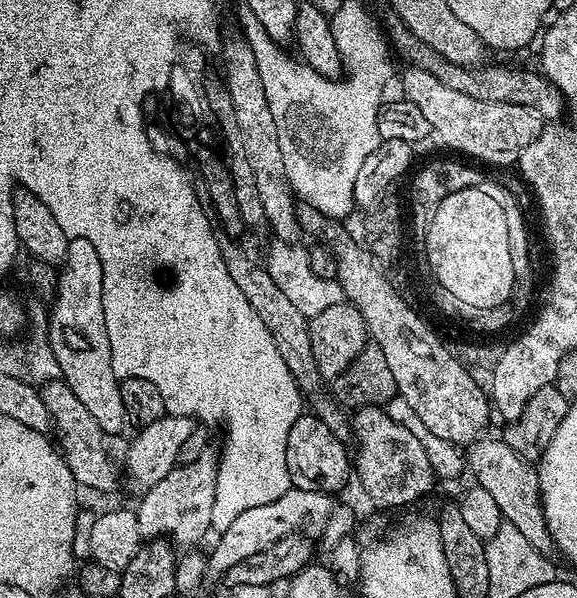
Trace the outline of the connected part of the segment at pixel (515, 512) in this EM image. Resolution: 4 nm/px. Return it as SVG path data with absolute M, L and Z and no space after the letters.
M497 439L497 441L485 440L478 440L468 446L467 449L467 469L470 474L473 472L474 478L472 480L481 485L483 491L487 491L493 496L504 520L513 523L514 527L518 528L537 552L550 556L554 552L555 546L553 537L549 533L549 526L546 523L545 512L542 510L541 484L537 482L536 472L531 468L530 462L525 461L504 439Z

